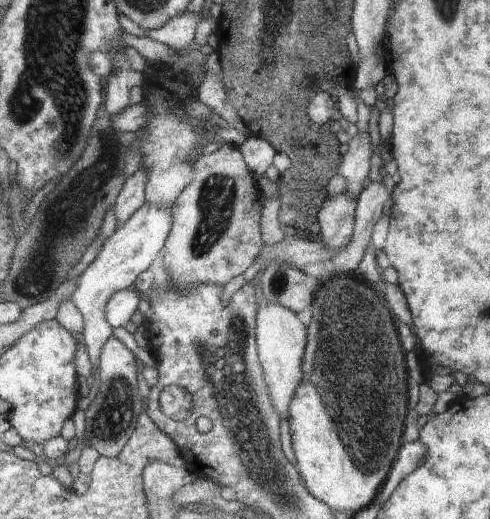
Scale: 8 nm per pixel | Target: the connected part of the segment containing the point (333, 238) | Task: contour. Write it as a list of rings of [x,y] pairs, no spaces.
[[[340,193],[326,197],[317,214],[322,242],[331,249],[344,249],[351,243],[355,227],[357,201]]]

